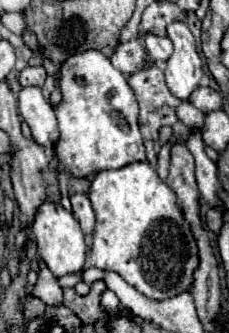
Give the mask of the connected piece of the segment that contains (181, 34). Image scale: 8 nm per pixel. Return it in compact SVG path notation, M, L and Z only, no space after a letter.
M183 22L169 24L167 36L175 46L175 52L167 60L165 68L167 86L173 90L173 94L177 94L177 98L189 100L189 94L199 86L199 80L203 76L203 62L197 54L195 38Z

